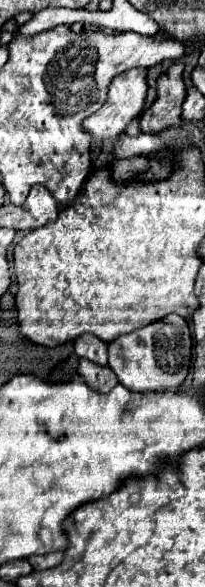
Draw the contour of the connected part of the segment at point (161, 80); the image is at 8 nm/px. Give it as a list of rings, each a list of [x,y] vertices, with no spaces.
[[[182,63],[170,65],[156,81],[156,101],[140,115],[142,133],[158,133],[170,127],[180,127],[182,119],[182,101],[186,97],[186,87],[182,81]]]

